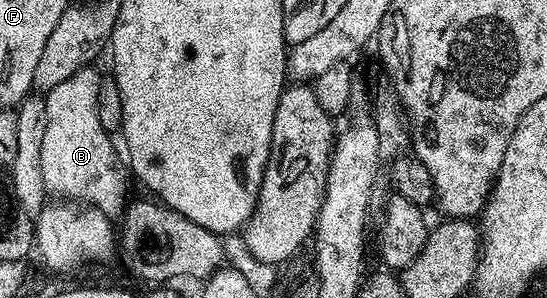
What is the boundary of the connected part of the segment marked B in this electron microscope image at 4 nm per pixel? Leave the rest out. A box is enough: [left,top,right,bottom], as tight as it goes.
[42,67,130,219]

